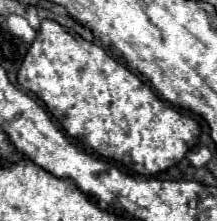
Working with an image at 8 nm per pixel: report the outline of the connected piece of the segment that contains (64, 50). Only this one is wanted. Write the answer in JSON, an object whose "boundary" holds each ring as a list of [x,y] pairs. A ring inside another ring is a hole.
{"boundary":[[[45,19],[39,27],[39,35],[29,47],[17,81],[23,89],[33,91],[47,107],[47,111],[55,117],[55,121],[65,129],[65,133],[79,143],[91,147],[97,155],[105,159],[119,161],[133,173],[139,175],[157,175],[177,165],[189,149],[199,143],[199,123],[191,119],[187,113],[165,103],[145,81],[141,81],[131,69],[111,57],[101,45],[85,41],[77,33],[69,33],[63,25]]]}

